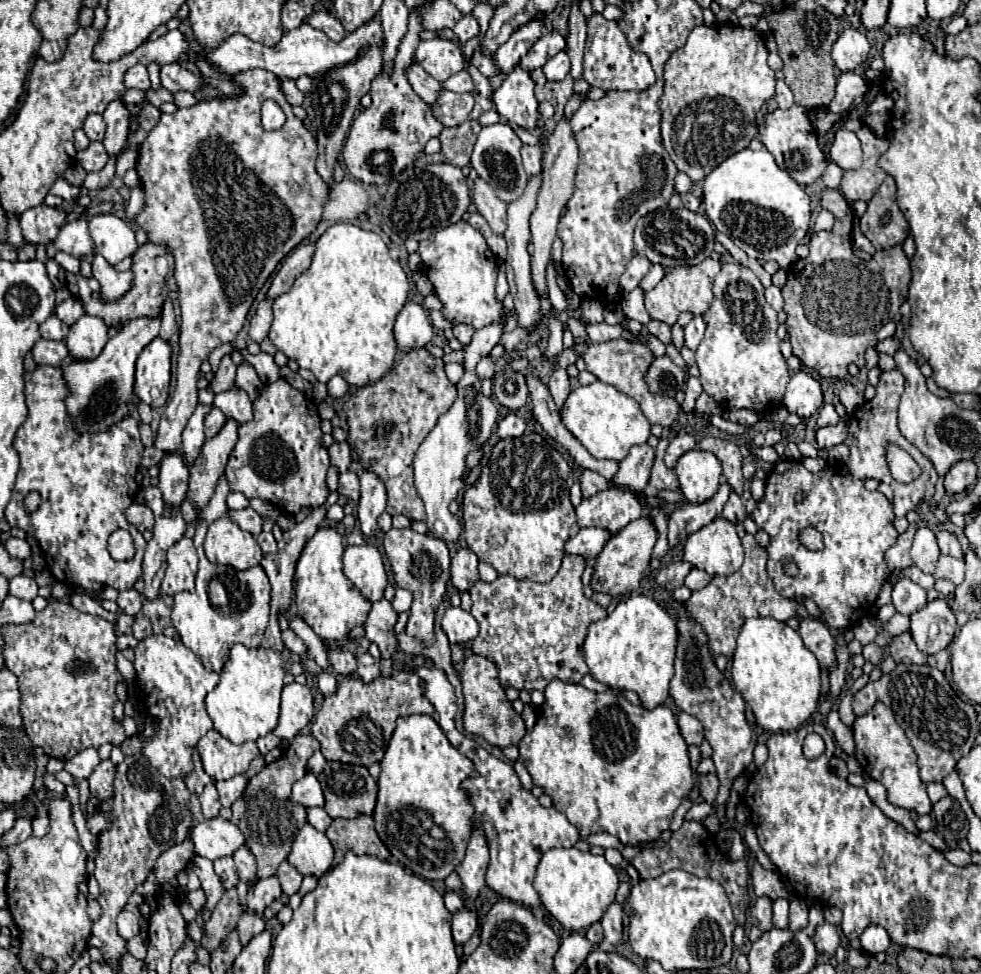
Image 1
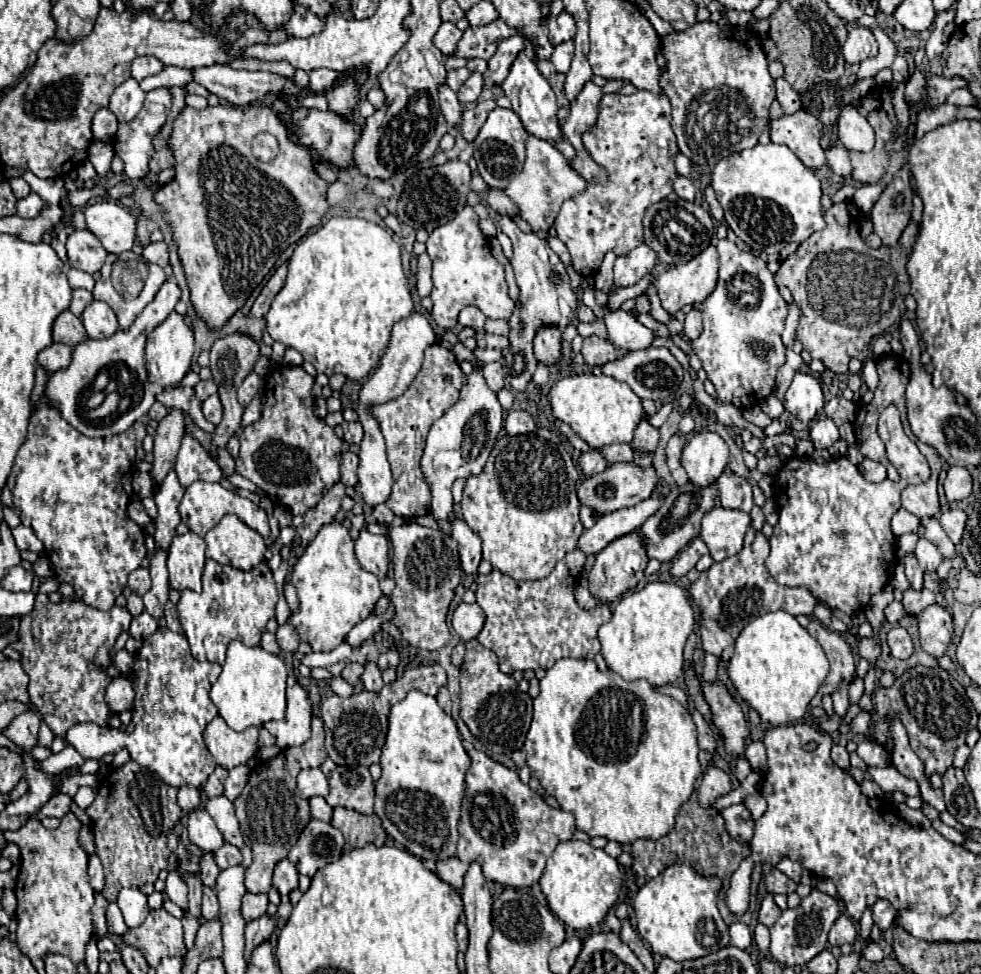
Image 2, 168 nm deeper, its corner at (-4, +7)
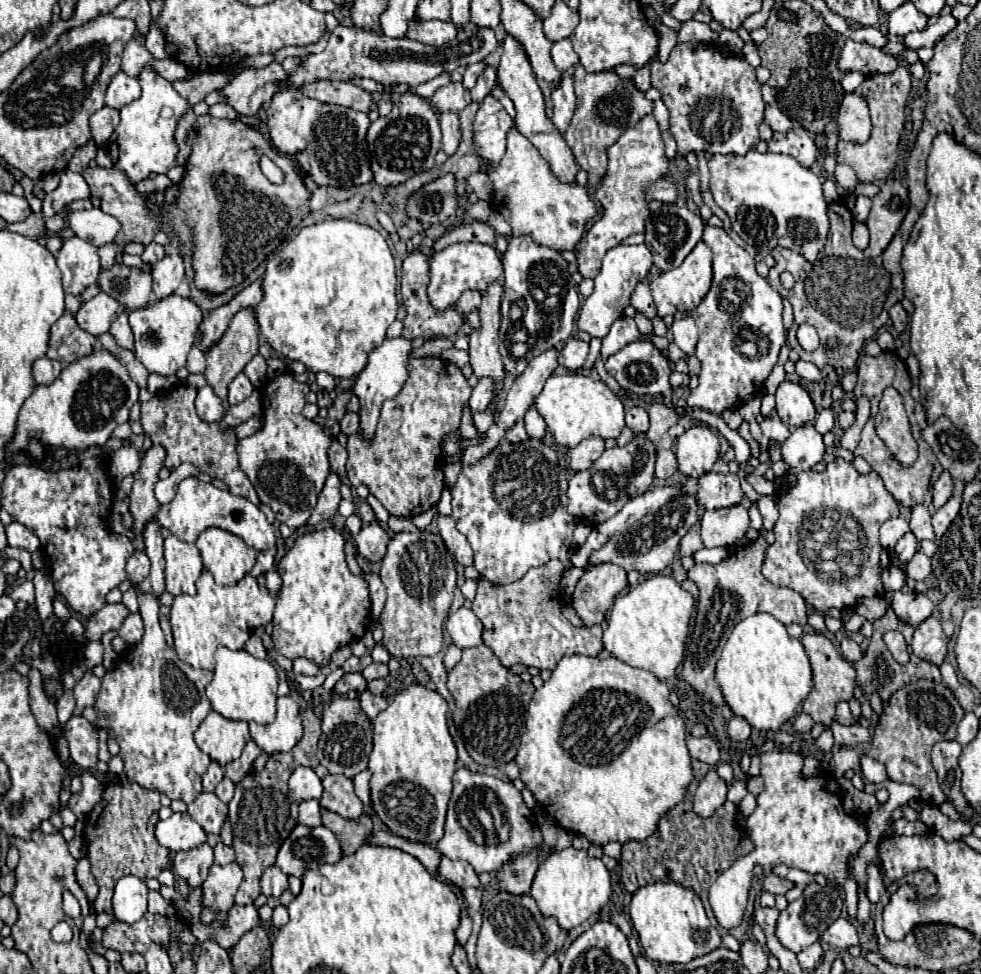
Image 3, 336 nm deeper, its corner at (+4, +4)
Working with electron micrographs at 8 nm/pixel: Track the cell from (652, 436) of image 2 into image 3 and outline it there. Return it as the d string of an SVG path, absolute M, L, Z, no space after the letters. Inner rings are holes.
M628 407L626 411L626 425L638 435L648 431L648 413L644 407Z

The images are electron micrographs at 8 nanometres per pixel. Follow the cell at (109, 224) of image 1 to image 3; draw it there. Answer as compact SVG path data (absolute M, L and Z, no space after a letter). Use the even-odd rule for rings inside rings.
M98 207L74 211L68 217L68 225L76 233L76 237L86 239L86 241L94 243L96 247L112 243L116 233L120 231L120 223L112 215L106 215Z

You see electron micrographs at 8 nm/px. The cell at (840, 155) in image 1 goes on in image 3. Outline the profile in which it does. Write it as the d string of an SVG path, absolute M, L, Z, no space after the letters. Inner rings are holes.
M848 93L844 97L838 111L838 127L840 127L840 139L844 141L864 143L870 137L872 125L866 97L858 93Z

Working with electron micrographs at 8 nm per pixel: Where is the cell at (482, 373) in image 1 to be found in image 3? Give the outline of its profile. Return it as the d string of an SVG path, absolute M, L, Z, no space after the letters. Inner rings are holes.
M480 379L480 383L472 389L472 395L470 395L470 399L468 399L468 409L470 409L470 413L472 415L476 415L476 413L480 413L480 411L484 411L486 407L488 407L488 403L490 403L490 399L492 399L492 379Z

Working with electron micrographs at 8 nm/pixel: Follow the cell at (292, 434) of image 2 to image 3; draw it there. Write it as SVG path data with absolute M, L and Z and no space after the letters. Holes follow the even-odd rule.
M288 371L268 381L262 387L264 425L256 435L240 439L238 443L240 467L250 477L260 501L270 505L276 519L286 523L290 529L306 525L316 497L330 473L328 447L332 439L326 435L322 425L302 417L308 391L308 385L298 383Z

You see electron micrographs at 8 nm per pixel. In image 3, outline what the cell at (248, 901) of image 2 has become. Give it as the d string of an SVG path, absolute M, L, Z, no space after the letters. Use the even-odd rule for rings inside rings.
M234 905L230 907L230 915L226 915L226 923L212 921L210 925L204 925L198 921L190 925L190 931L198 941L214 939L220 947L226 947L226 951L230 951L234 943L238 943L238 939L258 923L260 919L254 905Z

